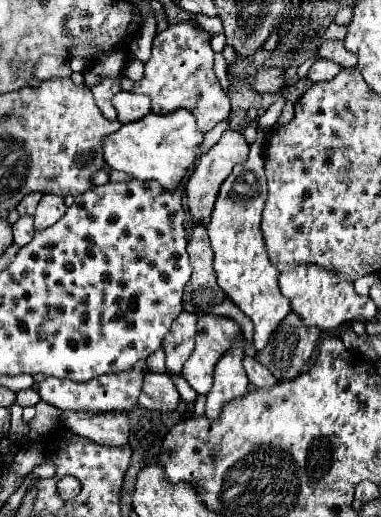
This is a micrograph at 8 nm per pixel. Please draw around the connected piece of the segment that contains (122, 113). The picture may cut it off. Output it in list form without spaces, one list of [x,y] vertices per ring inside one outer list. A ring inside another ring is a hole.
[[[120,91],[118,95],[114,95],[112,103],[122,125],[134,123],[150,113],[150,99],[146,99],[144,95],[134,95],[132,91]]]

